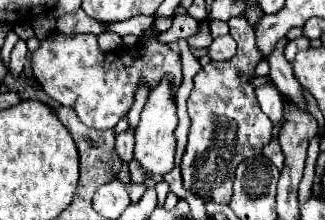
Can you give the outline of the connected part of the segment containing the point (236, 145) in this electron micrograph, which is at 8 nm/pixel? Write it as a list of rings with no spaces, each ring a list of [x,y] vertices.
[[[244,16],[238,18],[230,18],[228,20],[230,26],[230,36],[236,40],[238,50],[234,54],[232,60],[228,62],[210,62],[206,66],[200,68],[200,72],[194,78],[194,90],[188,98],[188,116],[192,120],[190,126],[190,134],[188,134],[188,146],[186,152],[182,156],[182,174],[184,174],[184,188],[200,198],[210,196],[212,202],[218,204],[228,204],[230,196],[232,196],[232,180],[234,180],[234,172],[236,166],[252,156],[262,154],[262,148],[272,140],[270,130],[272,130],[272,122],[266,114],[262,114],[260,104],[256,100],[256,88],[252,86],[252,78],[256,76],[256,66],[262,60],[262,52],[256,48],[256,34],[254,28],[246,22]]]

